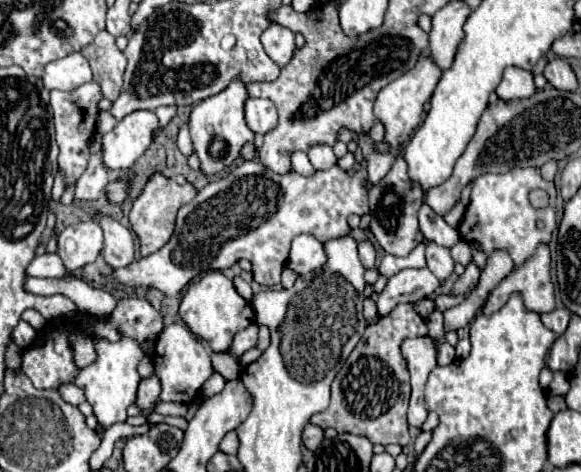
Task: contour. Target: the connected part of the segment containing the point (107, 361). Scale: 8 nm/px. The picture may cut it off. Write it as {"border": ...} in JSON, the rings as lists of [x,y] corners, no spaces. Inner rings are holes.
{"border":[[[121,338],[119,342],[105,342],[95,340],[97,360],[81,370],[81,374],[75,378],[75,384],[83,388],[87,402],[93,406],[93,414],[103,430],[117,422],[127,420],[127,408],[135,404],[137,398],[137,386],[141,382],[141,376],[137,374],[137,364],[145,356],[141,350],[141,344],[131,338]]]}

